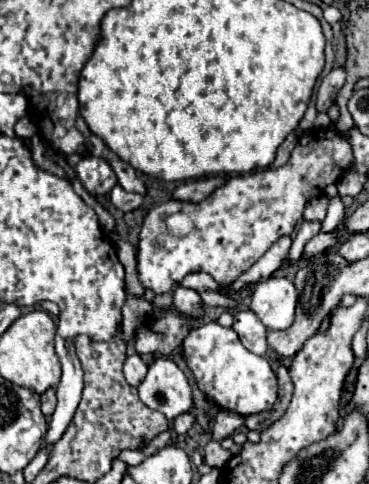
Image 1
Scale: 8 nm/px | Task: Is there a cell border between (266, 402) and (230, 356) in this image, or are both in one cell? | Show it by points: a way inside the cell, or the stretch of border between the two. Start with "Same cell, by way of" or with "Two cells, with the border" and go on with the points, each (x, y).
Same cell, by way of (258, 400)

